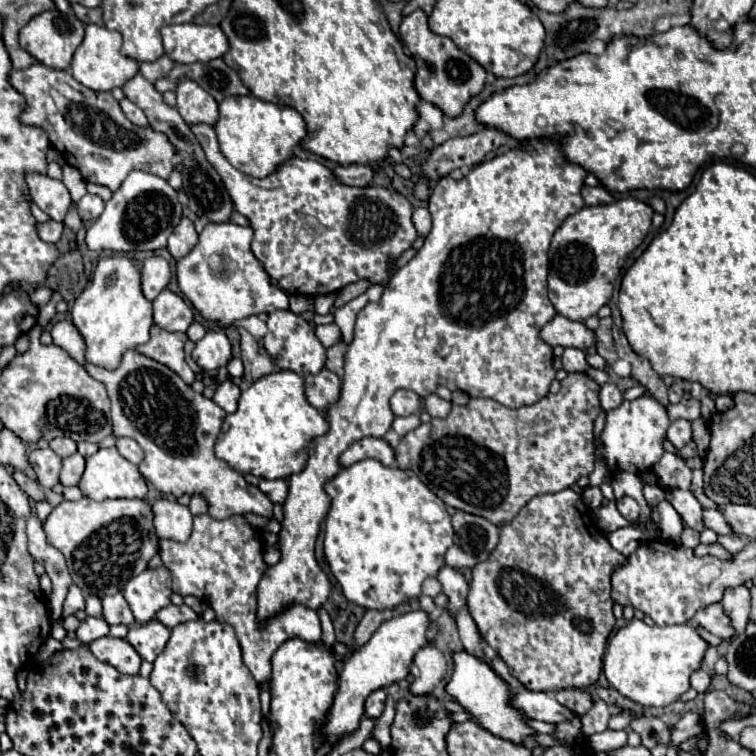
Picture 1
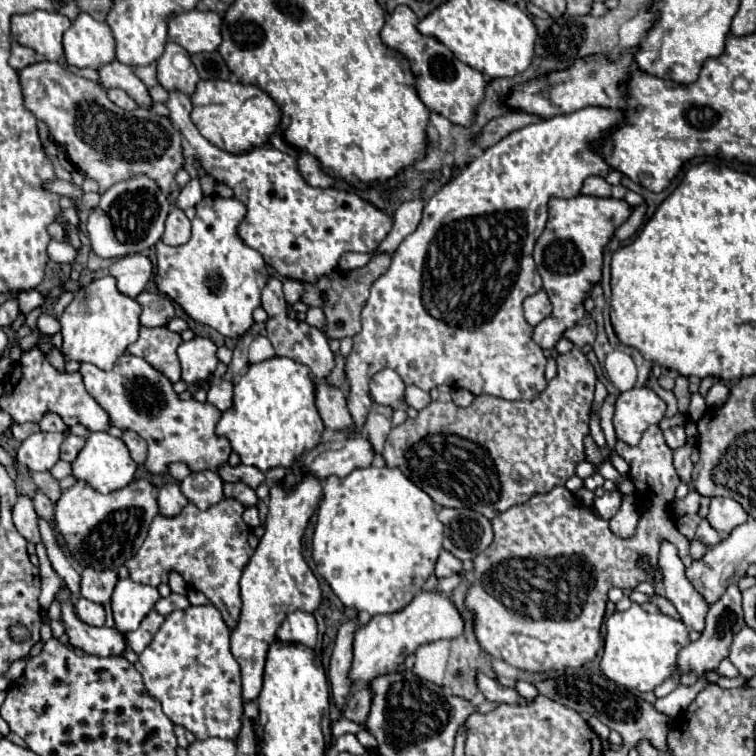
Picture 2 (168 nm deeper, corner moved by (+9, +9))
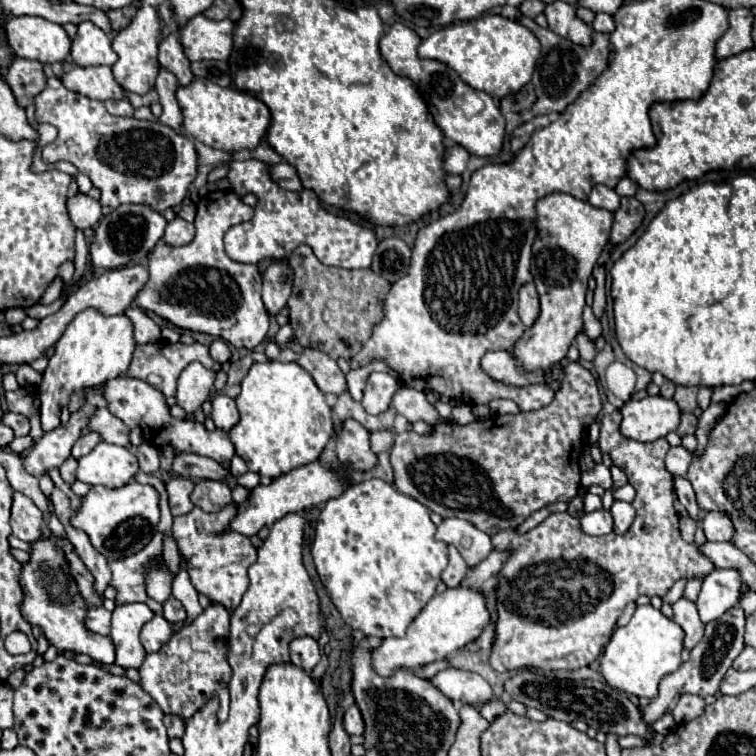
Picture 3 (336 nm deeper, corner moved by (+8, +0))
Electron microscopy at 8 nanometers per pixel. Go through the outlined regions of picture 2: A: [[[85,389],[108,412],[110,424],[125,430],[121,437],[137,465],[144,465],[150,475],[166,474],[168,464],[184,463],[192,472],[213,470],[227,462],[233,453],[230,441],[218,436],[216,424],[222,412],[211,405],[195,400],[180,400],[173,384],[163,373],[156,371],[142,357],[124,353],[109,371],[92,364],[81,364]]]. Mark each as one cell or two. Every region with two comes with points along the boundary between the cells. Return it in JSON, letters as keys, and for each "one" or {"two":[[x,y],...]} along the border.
{"A":{"two":[[125,430],[134,430],[145,441],[148,453],[143,464]]}}

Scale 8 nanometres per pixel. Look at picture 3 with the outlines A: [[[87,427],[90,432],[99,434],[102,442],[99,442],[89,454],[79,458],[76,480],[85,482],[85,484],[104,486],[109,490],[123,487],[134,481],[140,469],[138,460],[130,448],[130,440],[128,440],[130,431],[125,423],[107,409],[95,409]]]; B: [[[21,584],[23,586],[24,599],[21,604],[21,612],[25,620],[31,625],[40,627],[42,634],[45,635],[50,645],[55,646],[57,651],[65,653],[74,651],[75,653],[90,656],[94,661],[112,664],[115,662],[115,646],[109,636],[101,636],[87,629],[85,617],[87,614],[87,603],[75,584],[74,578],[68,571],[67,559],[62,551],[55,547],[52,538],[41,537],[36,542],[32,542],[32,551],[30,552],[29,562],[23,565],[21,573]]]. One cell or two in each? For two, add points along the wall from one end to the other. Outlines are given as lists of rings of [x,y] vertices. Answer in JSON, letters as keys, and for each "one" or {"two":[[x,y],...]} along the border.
{"A":{"two":[[102,441],[116,443],[129,447]]},"B":"one"}

